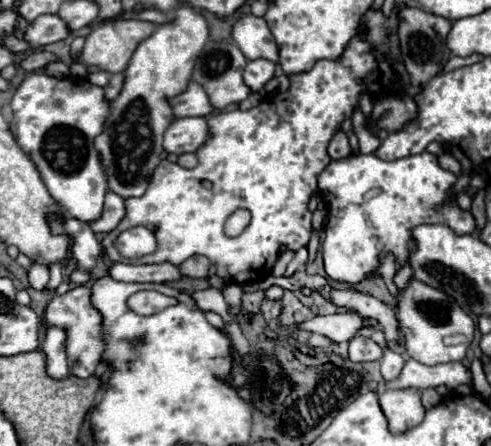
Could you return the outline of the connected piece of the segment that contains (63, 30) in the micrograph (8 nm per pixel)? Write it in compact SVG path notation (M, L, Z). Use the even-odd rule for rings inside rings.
M39 16L37 20L33 20L33 24L27 24L25 28L25 40L33 48L43 48L67 36L69 28L59 16Z

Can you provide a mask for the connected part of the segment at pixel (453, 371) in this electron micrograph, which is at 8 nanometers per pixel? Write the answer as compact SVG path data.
M409 358L397 376L397 380L387 382L387 388L437 388L437 386L449 386L457 388L459 384L469 384L471 372L461 362L447 362L447 364L435 364L425 366L413 358Z

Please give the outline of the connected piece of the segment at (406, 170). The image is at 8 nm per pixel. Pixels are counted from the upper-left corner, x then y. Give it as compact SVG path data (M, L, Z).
M421 152L415 156L385 162L375 154L351 154L341 160L331 160L317 176L317 188L329 206L323 260L331 280L355 284L369 276L379 260L393 252L401 270L395 274L397 288L413 278L409 254L413 250L411 230L419 224L447 224L457 234L473 234L475 218L463 212L455 202L447 202L445 194L455 184L457 176L437 164L437 156Z

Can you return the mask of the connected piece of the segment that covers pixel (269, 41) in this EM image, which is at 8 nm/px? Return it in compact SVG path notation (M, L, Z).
M241 14L239 20L233 24L231 36L247 60L255 58L267 58L271 62L279 60L277 44L273 40L269 26L265 24L265 18L253 14Z

